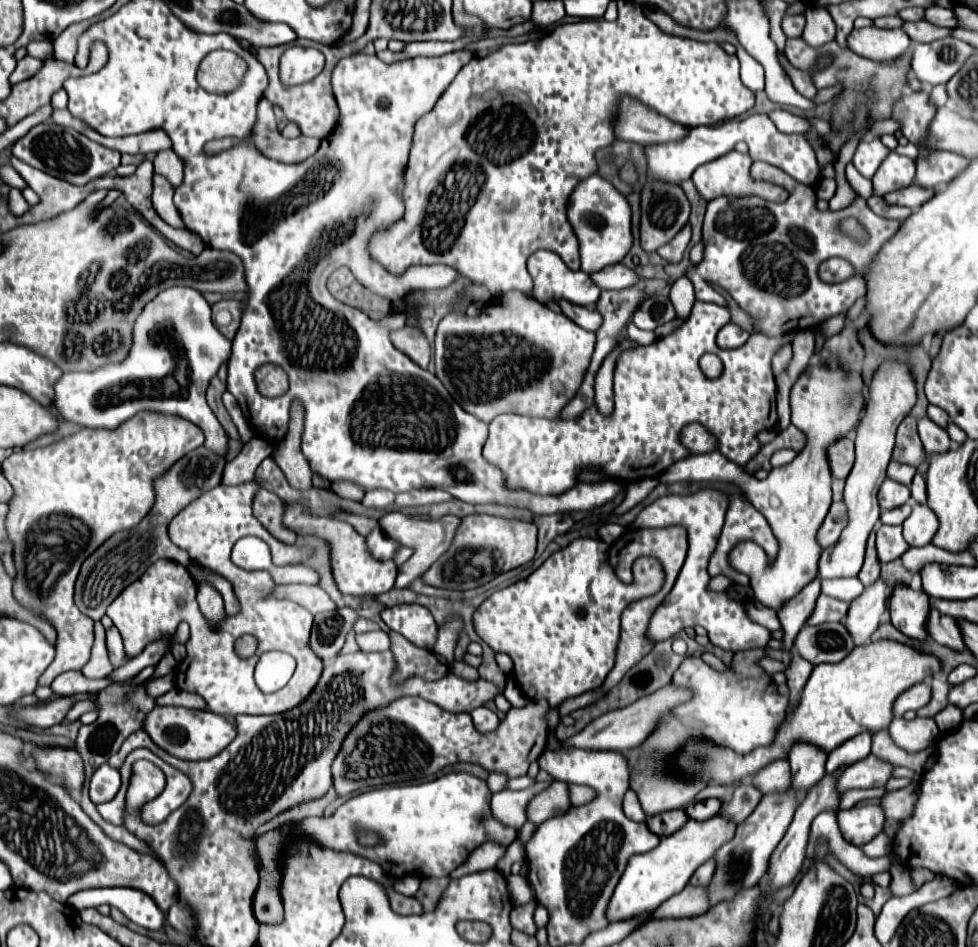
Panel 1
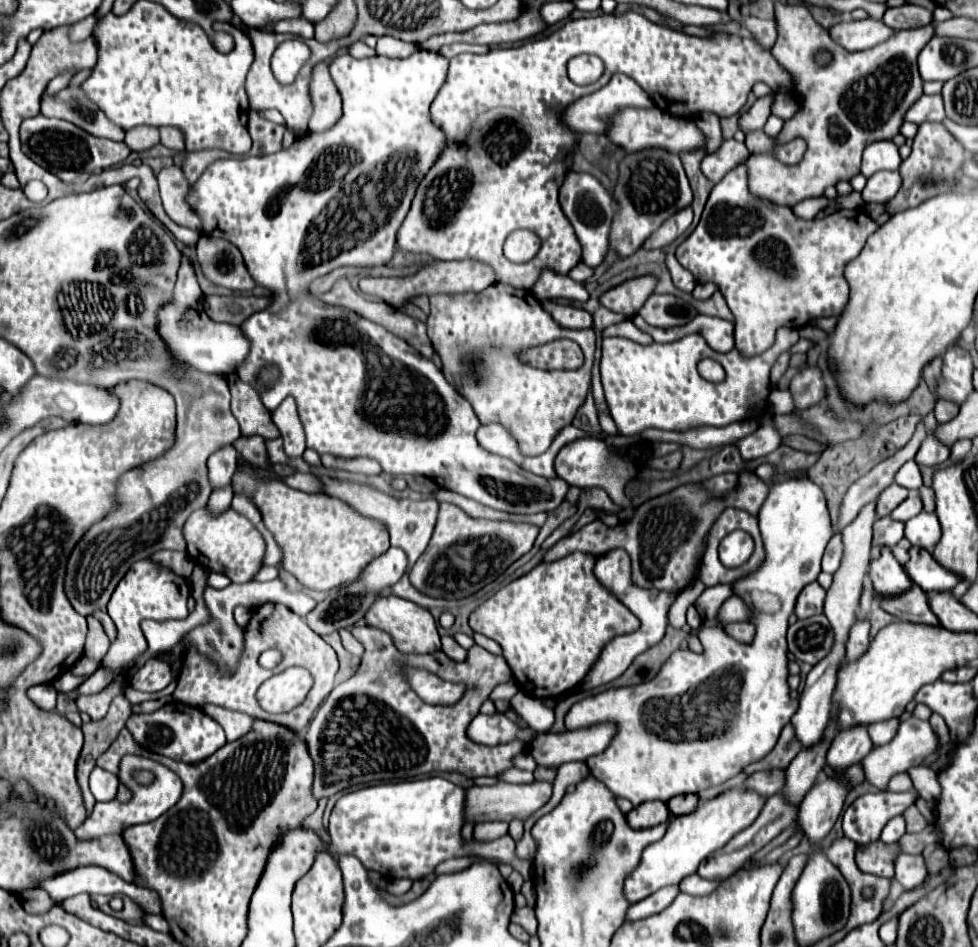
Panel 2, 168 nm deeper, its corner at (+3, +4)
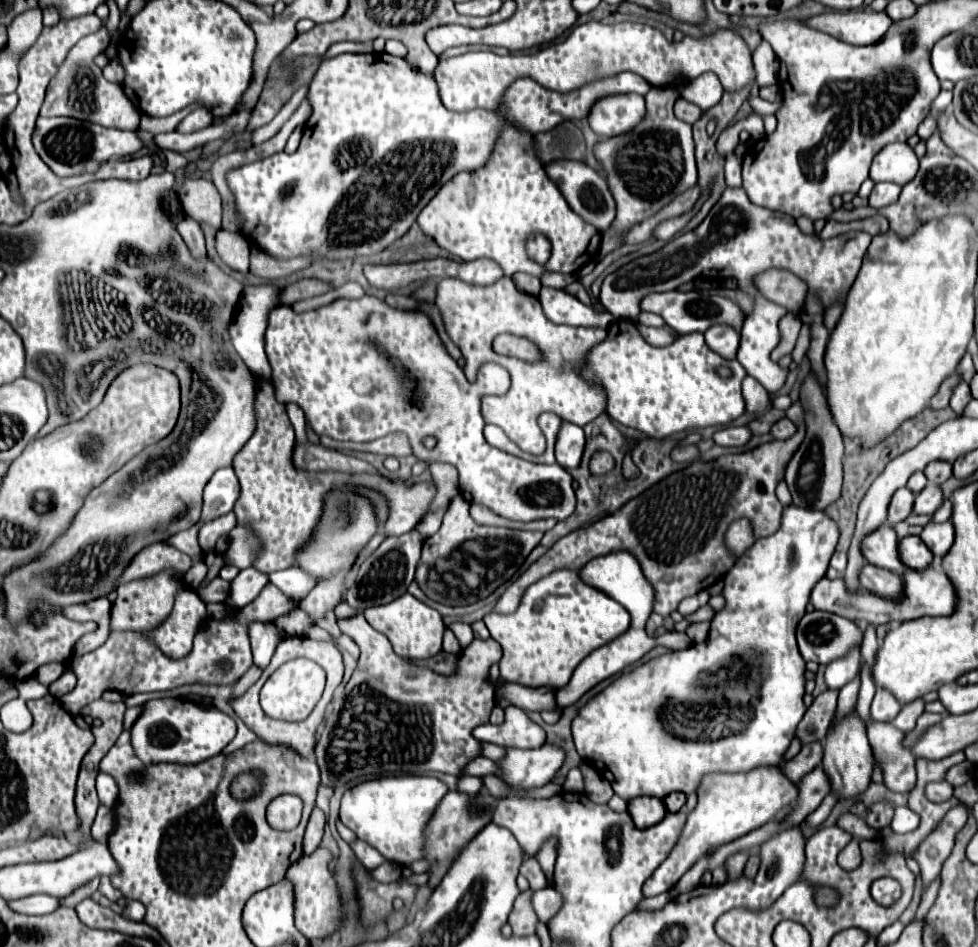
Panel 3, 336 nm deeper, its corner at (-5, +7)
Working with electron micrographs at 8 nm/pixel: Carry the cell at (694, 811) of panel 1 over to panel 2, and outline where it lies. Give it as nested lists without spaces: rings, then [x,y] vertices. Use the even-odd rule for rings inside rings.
[[[678,795],[678,797],[672,797],[666,807],[670,809],[670,815],[684,815],[684,813],[690,813],[696,809],[696,803],[698,803],[698,797],[696,795]]]

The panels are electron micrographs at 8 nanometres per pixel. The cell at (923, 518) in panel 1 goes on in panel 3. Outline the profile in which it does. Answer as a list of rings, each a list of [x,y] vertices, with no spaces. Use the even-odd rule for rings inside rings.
[[[930,520],[924,528],[922,528],[922,534],[920,534],[922,542],[932,550],[934,558],[940,560],[952,546],[954,542],[954,528],[952,528],[952,522],[934,522]]]

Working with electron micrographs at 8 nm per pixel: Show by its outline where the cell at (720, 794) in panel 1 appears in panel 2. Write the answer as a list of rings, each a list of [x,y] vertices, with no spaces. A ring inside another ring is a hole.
[[[788,723],[784,729],[782,729],[782,735],[776,743],[776,747],[766,755],[766,759],[760,759],[752,765],[748,765],[744,771],[748,775],[756,773],[756,771],[768,771],[768,769],[786,769],[786,765],[790,765],[790,761],[802,751],[802,747],[798,747],[798,739],[796,739],[796,733],[794,733],[794,727]]]

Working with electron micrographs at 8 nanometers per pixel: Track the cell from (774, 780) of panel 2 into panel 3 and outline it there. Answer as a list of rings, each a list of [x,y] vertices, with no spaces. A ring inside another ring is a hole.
[[[814,742],[814,744],[802,746],[802,750],[792,760],[788,760],[780,770],[790,782],[796,784],[798,778],[806,776],[810,770],[820,766],[820,762],[822,762],[822,744]]]

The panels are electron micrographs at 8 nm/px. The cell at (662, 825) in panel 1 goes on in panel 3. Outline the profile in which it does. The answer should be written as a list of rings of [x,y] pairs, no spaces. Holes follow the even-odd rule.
[[[634,798],[628,804],[628,812],[638,828],[650,828],[658,824],[668,812],[660,798]]]

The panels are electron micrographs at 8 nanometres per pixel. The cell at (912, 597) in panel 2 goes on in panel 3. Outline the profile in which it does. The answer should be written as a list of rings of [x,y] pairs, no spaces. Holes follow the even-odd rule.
[[[872,564],[864,566],[864,570],[860,574],[860,584],[868,592],[878,594],[884,600],[900,602],[904,598],[904,580],[898,574],[894,574],[894,572],[876,568]]]

